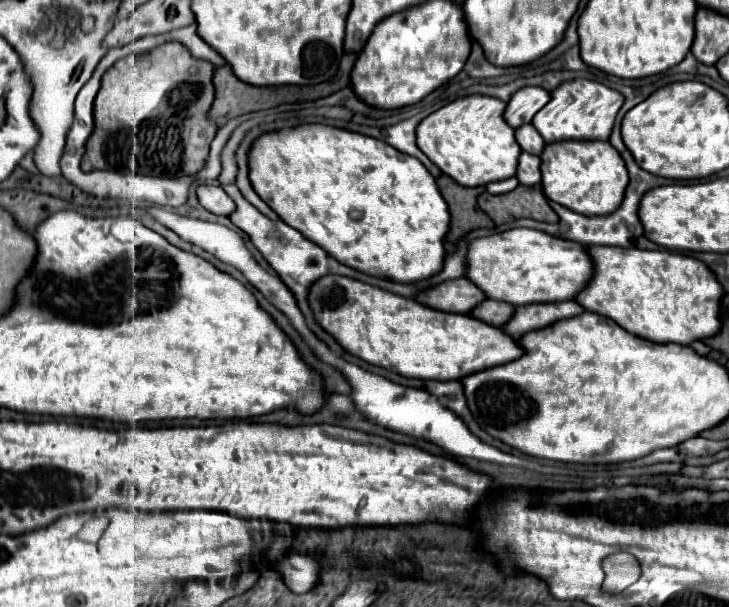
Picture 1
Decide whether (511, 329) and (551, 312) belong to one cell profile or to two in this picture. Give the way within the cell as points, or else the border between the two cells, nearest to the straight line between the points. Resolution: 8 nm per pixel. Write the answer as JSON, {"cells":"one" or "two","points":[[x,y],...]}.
{"cells":"one","points":[[535,323]]}

